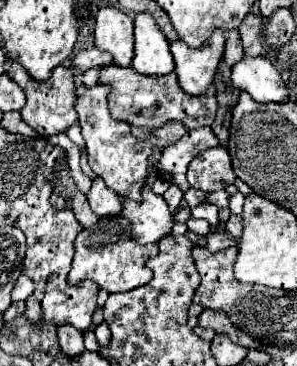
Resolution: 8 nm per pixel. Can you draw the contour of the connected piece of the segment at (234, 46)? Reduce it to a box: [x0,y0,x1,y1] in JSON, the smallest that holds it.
[225,31,243,67]

